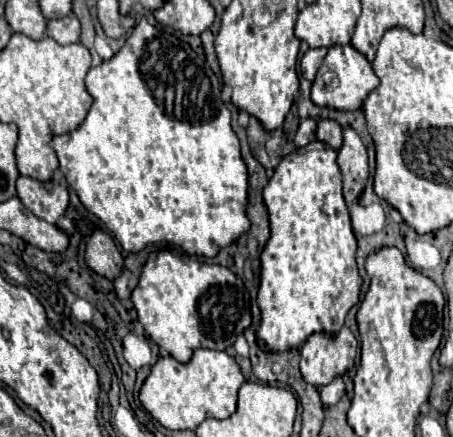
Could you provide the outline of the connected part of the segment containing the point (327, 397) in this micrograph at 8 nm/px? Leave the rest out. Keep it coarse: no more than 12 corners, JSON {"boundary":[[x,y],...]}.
{"boundary":[[341,376],[319,388],[323,406],[337,404],[345,392]]}

